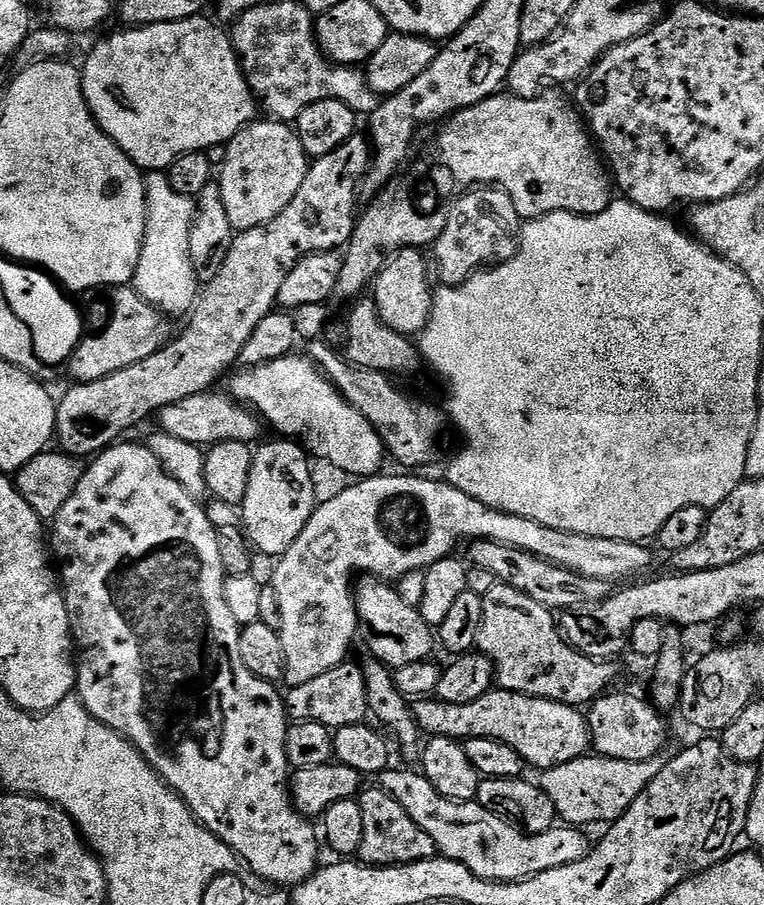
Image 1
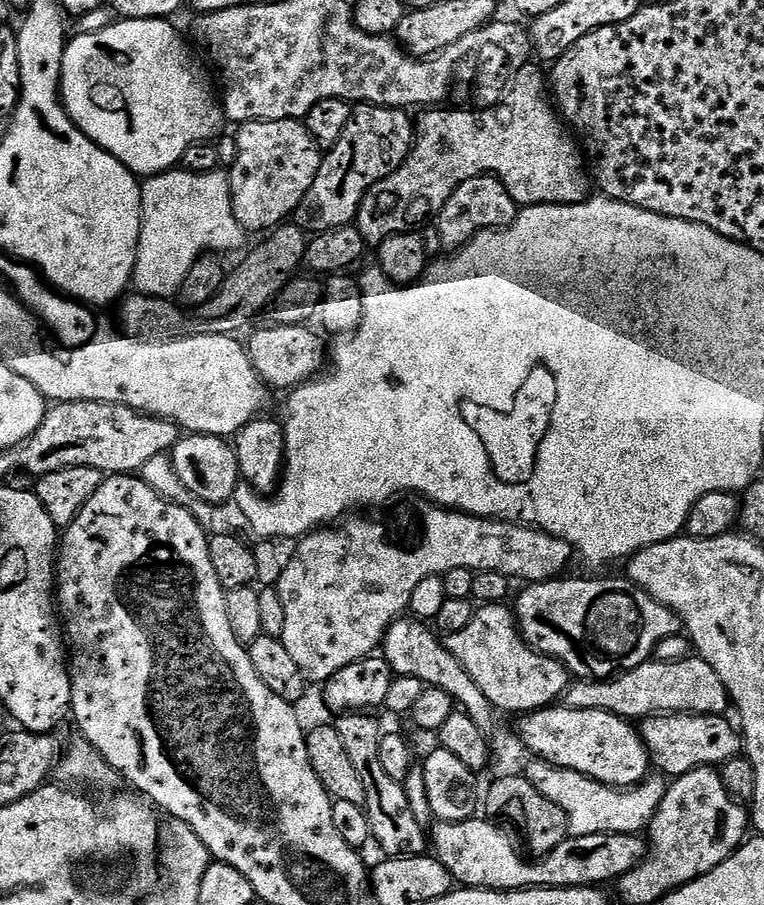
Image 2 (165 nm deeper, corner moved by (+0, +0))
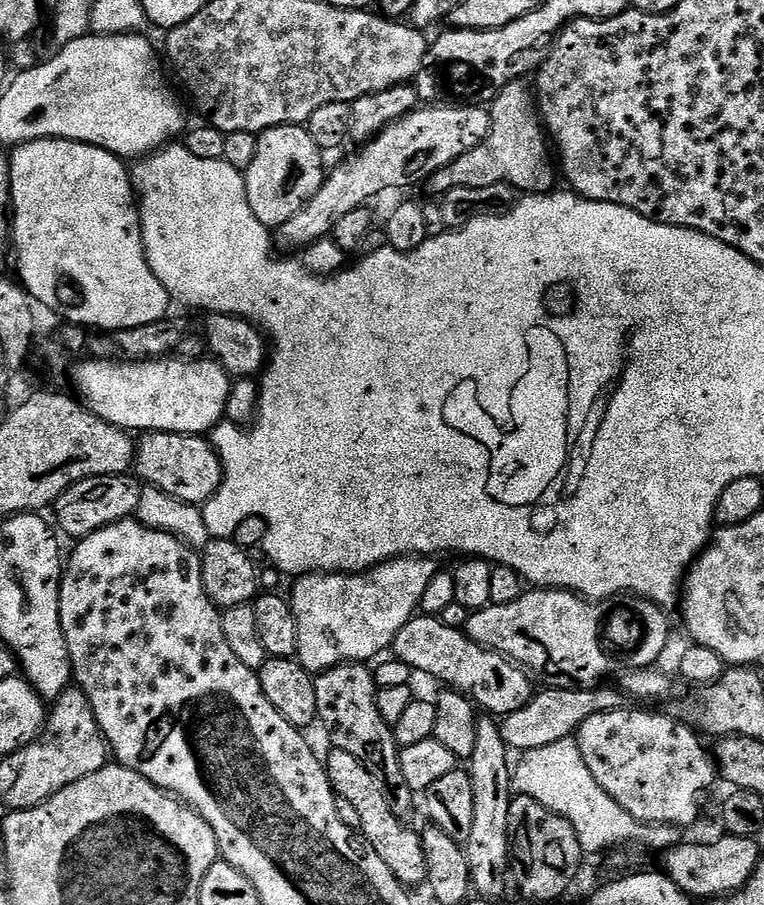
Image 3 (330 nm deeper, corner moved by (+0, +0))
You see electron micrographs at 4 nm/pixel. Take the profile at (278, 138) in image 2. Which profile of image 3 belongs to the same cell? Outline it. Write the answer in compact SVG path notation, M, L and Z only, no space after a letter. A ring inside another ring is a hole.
M283 124L267 128L257 135L258 154L254 154L254 163L244 173L246 182L246 198L250 202L250 210L258 222L262 222L270 230L278 230L324 184L326 167L324 168L325 153L315 144L314 138L308 133L307 127L299 124Z

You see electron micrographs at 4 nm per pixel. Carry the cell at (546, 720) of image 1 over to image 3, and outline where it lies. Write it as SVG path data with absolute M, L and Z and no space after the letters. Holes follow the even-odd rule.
M627 707L614 712L594 714L582 722L575 734L578 750L594 774L594 782L622 806L634 818L644 824L674 824L681 830L687 830L700 816L700 803L708 796L708 791L718 784L718 769L715 759L704 749L705 741L698 735L697 729L687 723L679 724L668 716L659 716L656 712L628 712Z

